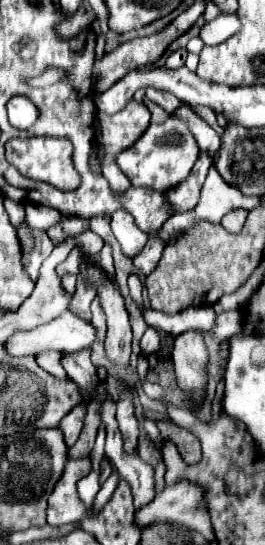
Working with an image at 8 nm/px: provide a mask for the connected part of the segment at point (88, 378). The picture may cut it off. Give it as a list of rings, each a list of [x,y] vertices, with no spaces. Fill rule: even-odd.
[[[80,350],[76,354],[62,356],[60,364],[64,366],[70,380],[80,384],[80,388],[86,388],[90,394],[94,394],[100,380],[98,380],[94,366],[90,362],[90,350]]]

